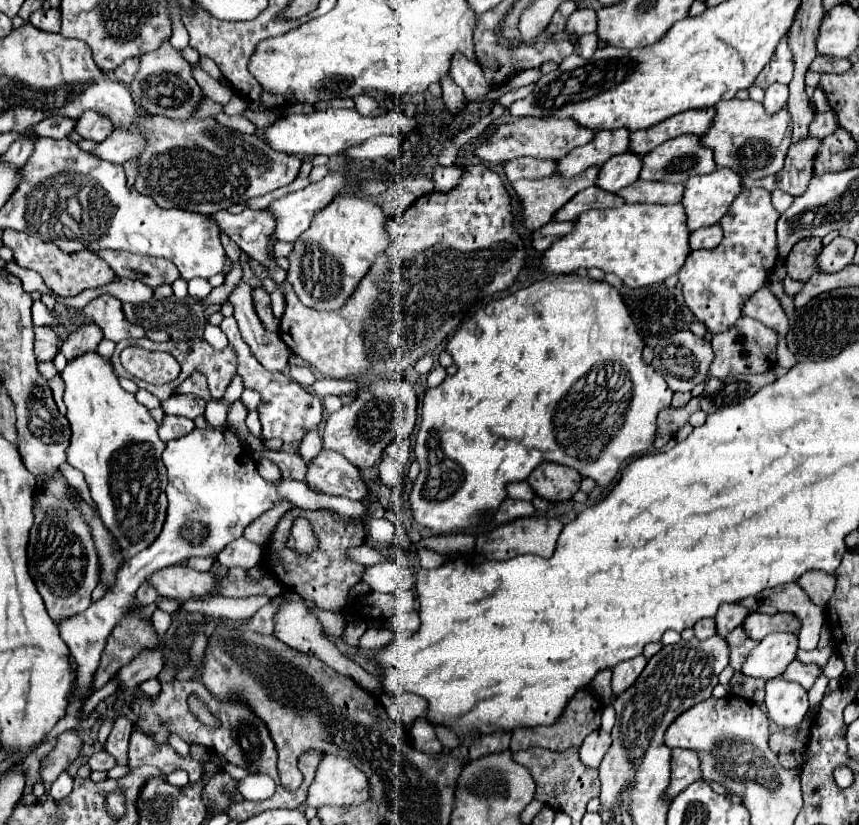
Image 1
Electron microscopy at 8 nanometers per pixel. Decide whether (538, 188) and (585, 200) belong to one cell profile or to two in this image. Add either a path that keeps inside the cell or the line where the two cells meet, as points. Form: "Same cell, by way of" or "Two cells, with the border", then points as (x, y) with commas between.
Two cells, with the border (554, 220), (559, 209), (565, 203), (568, 203), (583, 189), (595, 185)

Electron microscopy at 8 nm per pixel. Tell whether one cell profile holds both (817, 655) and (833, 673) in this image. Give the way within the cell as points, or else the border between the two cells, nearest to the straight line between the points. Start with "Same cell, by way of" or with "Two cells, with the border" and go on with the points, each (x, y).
Two cells, with the border (822, 668), (825, 667), (825, 665), (829, 662), (829, 659), (831, 658), (831, 655), (833, 654), (833, 651), (835, 649)

